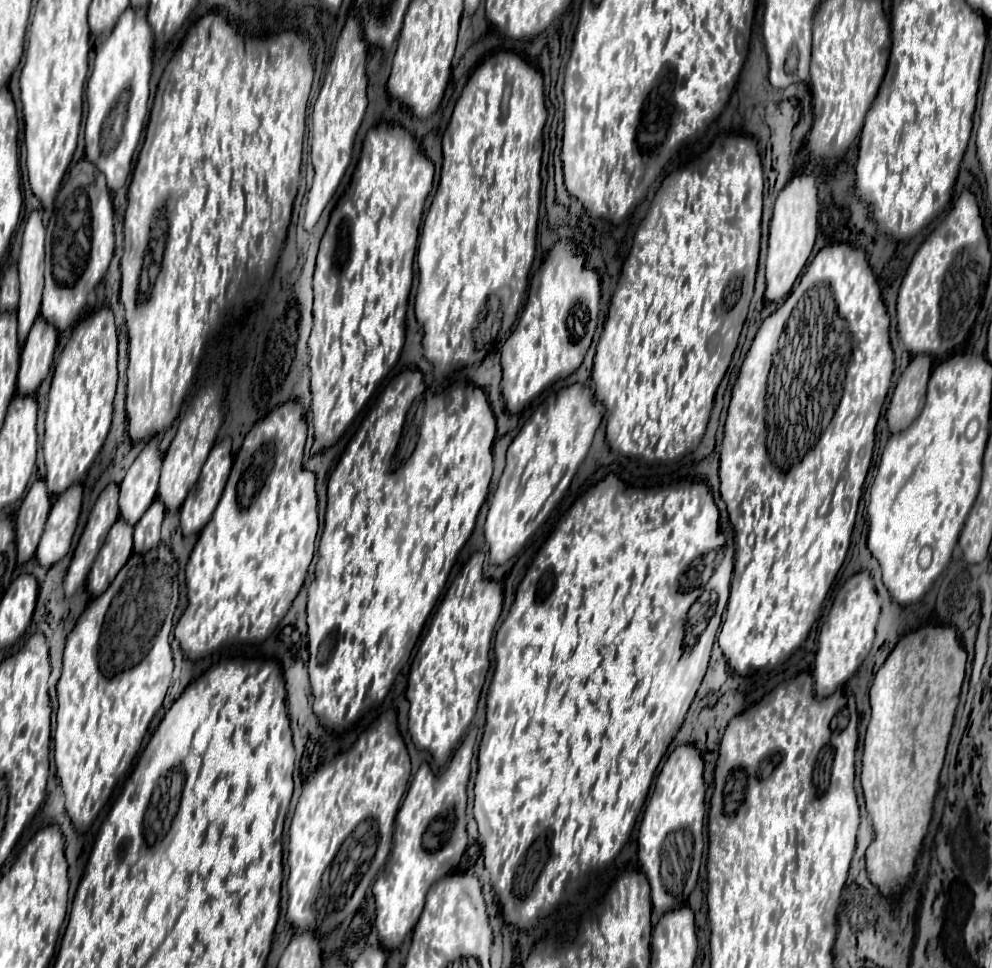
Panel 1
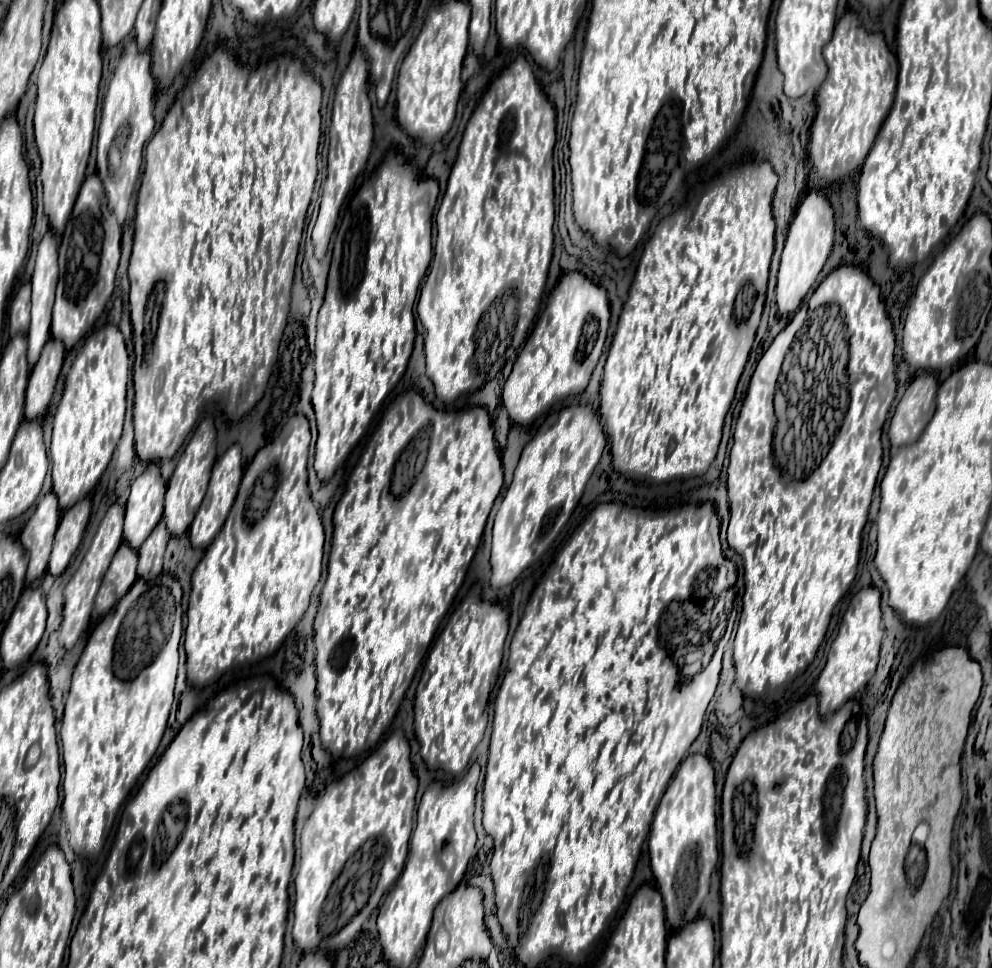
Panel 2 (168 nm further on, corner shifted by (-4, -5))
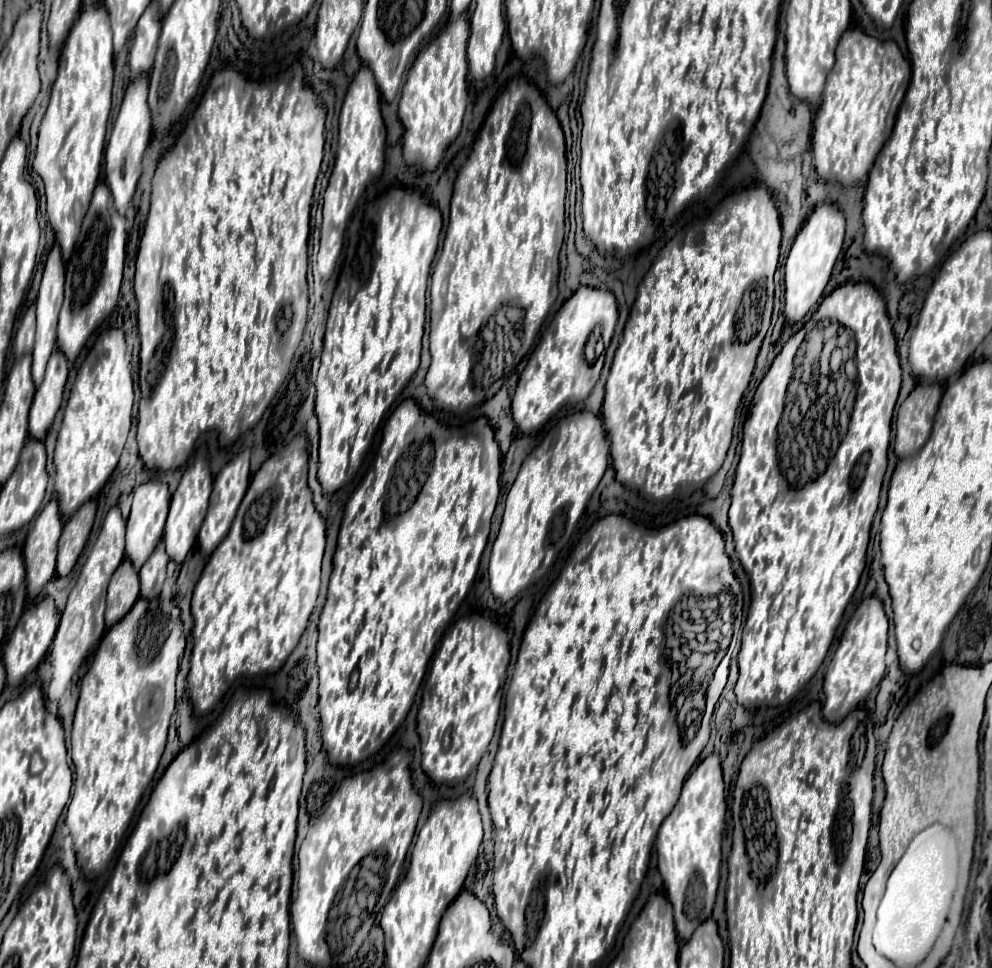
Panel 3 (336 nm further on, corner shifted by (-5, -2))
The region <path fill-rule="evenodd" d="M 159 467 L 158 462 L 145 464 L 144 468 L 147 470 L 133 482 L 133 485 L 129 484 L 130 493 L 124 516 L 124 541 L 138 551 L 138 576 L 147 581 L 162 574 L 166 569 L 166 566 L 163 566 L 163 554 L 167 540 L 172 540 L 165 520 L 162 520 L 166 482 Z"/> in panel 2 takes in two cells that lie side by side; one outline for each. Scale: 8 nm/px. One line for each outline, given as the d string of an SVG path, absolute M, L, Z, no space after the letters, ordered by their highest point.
M158 462L145 464L147 470L128 486L130 493L124 516L124 541L135 551L163 516L166 482L159 467Z
M161 519L138 548L139 577L149 581L166 569L166 566L163 566L163 554L165 554L165 546L169 539L172 540L172 536L168 532L165 520Z

